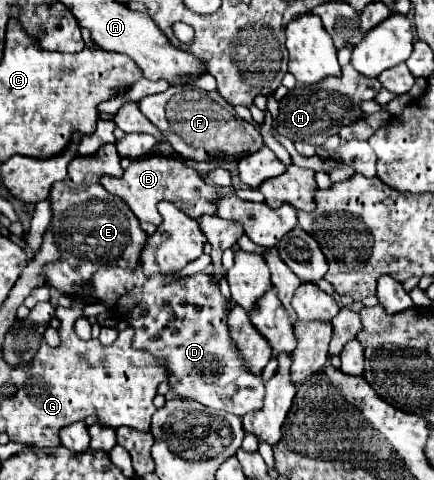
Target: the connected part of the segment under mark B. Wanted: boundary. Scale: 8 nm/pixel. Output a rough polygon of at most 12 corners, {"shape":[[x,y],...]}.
{"shape":[[151,155],[101,185],[139,221],[161,223],[157,203],[193,219],[217,195],[195,169]]}

